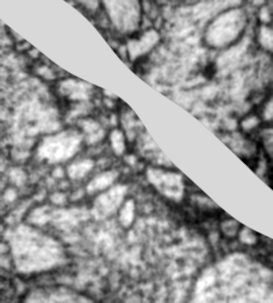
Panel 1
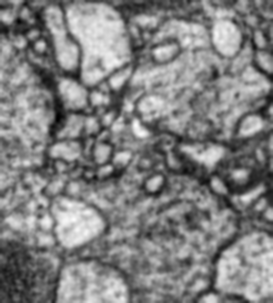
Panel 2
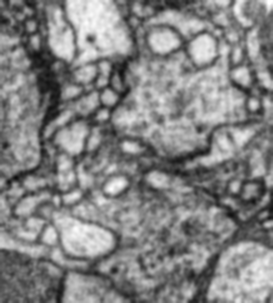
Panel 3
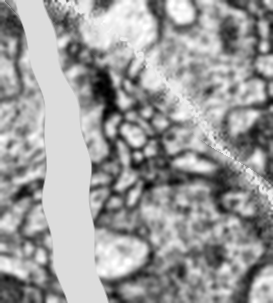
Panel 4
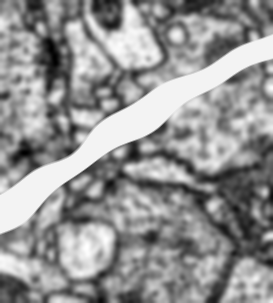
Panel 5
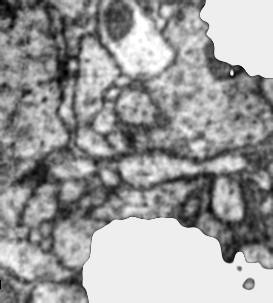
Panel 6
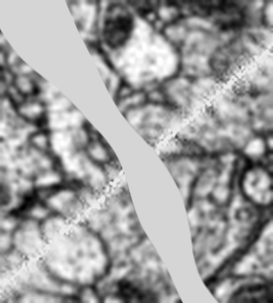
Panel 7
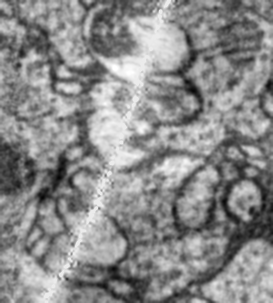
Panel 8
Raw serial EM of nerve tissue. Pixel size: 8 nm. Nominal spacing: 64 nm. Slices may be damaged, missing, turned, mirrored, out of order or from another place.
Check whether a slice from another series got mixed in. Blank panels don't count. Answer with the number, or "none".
none

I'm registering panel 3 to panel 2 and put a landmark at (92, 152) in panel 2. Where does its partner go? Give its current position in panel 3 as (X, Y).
(59, 169)

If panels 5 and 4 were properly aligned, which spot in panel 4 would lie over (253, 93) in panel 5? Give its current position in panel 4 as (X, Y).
(243, 73)

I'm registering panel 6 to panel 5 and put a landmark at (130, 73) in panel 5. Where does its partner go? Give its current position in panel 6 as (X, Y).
(133, 77)

